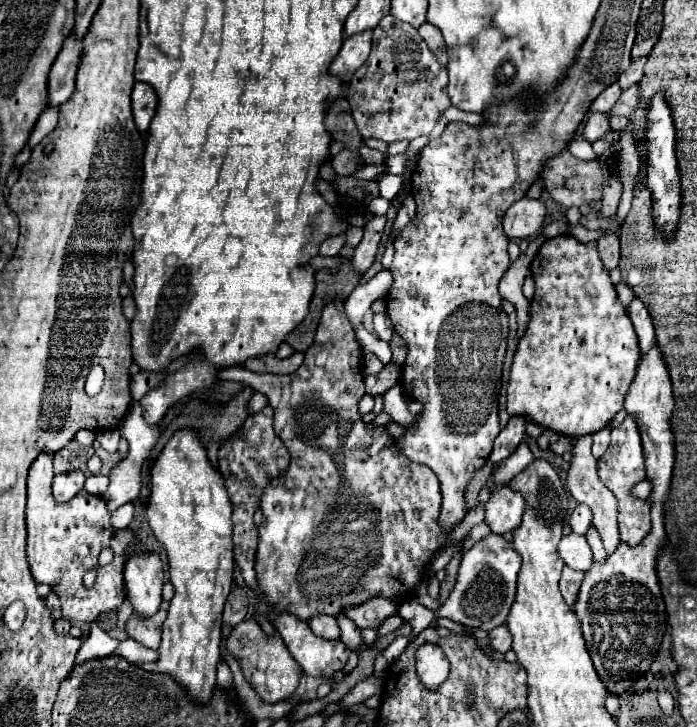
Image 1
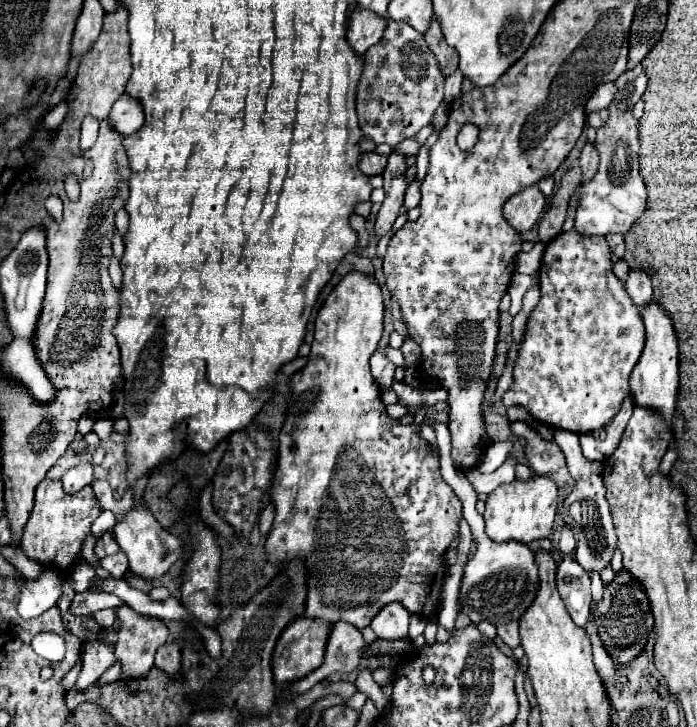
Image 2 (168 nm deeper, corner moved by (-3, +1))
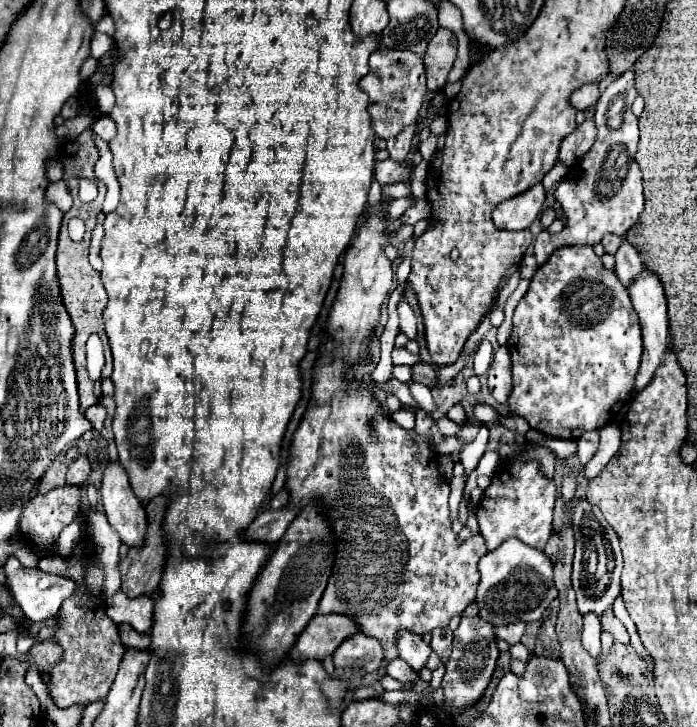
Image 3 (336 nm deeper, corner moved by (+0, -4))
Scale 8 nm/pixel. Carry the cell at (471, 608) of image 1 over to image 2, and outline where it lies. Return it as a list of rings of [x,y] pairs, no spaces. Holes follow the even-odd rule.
[[[427,420],[427,424],[435,430],[437,444],[441,450],[441,476],[453,488],[457,498],[463,502],[463,518],[469,522],[475,538],[475,554],[467,562],[465,574],[461,580],[461,592],[459,592],[461,612],[465,612],[473,624],[489,622],[493,626],[499,626],[511,620],[519,620],[521,614],[531,606],[537,592],[537,582],[539,582],[531,548],[515,540],[497,544],[485,534],[485,520],[481,514],[477,514],[477,508],[475,508],[479,500],[477,492],[471,482],[465,476],[461,476],[459,470],[455,470],[451,462],[451,434],[447,424],[439,420]]]

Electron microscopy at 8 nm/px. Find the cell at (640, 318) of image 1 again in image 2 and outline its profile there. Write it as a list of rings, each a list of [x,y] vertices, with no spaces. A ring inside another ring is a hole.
[[[631,270],[629,278],[625,282],[625,288],[637,308],[645,308],[647,304],[653,302],[653,286],[651,286],[651,280],[647,274]]]

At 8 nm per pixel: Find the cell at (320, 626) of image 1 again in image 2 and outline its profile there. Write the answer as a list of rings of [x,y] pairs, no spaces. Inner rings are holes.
[[[335,622],[331,626],[331,634],[327,638],[325,646],[325,660],[323,664],[311,672],[311,676],[305,676],[303,680],[295,681],[285,700],[305,694],[311,690],[317,682],[327,678],[333,672],[351,672],[361,664],[359,650],[365,648],[365,640],[361,636],[361,630],[347,624],[347,622]]]

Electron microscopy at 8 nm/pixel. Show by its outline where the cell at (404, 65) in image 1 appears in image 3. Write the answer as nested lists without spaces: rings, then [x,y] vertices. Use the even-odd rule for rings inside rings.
[[[386,49],[370,55],[370,73],[360,81],[362,89],[370,95],[370,115],[374,131],[380,139],[396,137],[406,125],[416,123],[418,111],[422,107],[422,99],[426,95],[426,71],[424,63],[416,53]]]

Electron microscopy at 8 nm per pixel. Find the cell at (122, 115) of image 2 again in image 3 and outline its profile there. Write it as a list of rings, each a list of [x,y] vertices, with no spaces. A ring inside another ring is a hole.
[[[102,117],[102,119],[96,119],[96,123],[92,125],[92,131],[104,141],[110,141],[116,135],[116,123],[110,117]]]

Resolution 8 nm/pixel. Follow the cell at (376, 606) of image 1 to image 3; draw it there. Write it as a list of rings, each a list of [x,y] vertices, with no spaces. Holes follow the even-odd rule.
[[[410,631],[400,633],[400,637],[398,637],[398,651],[400,651],[400,657],[406,663],[410,663],[410,667],[416,669],[416,671],[426,667],[428,657],[432,653],[430,645],[424,643],[424,639],[420,635],[412,635]]]

